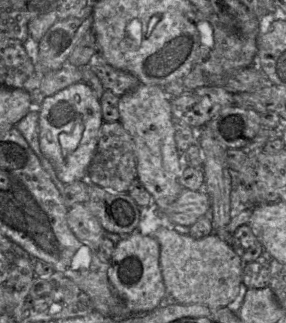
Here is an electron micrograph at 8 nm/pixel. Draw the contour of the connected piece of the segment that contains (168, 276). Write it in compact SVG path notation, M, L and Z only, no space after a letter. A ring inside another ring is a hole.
M159 228L155 238L160 245L160 267L166 295L183 305L201 304L227 307L247 287L243 284L244 263L232 246L216 234L201 239Z

